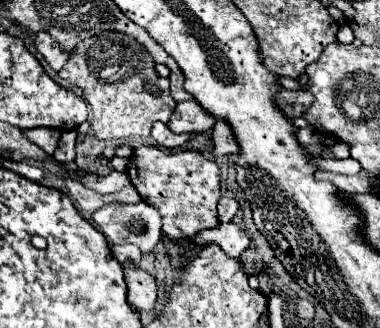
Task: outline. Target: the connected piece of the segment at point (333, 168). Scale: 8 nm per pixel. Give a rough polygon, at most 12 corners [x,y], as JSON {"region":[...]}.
{"region":[[316,158],[322,170],[338,174],[358,174],[356,160]]}

